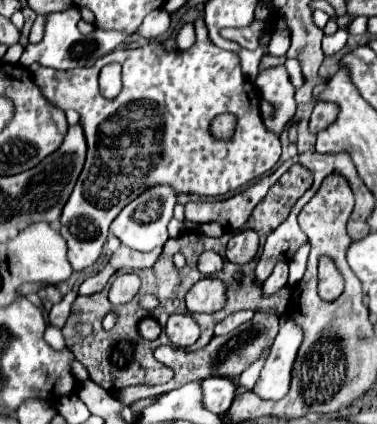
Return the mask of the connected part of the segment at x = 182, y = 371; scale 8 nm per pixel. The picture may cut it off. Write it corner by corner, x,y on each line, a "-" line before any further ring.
254,313
254,317
248,323
242,323
238,329
234,329
228,335
214,337
206,347
202,347
198,351
186,351
186,349
176,349
172,345
160,345
154,349
154,357
174,371
174,379
166,385
156,385
156,387
126,387
120,391
118,399
124,405
130,405
132,401
168,393
168,391
182,387
184,383
190,383
196,379
208,379
212,375
238,377
246,367
250,367
262,355
264,349
268,349
274,343
274,337
278,333
278,319
280,317
276,313

